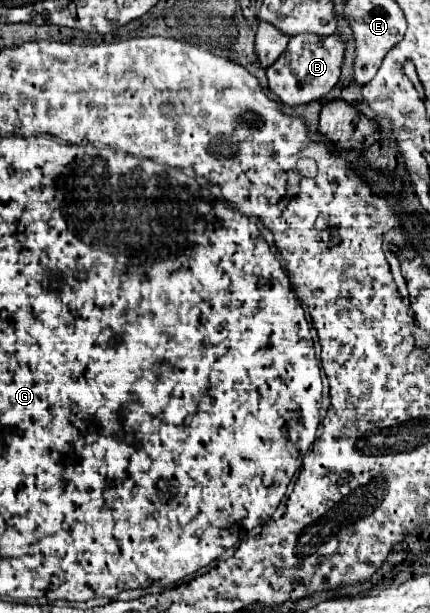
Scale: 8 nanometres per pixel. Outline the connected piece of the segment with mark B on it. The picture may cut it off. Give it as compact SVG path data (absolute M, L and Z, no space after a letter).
M339 34L291 36L287 50L277 58L275 64L267 68L269 88L287 106L299 106L309 104L313 100L321 100L339 82L343 58L345 58L345 44Z

